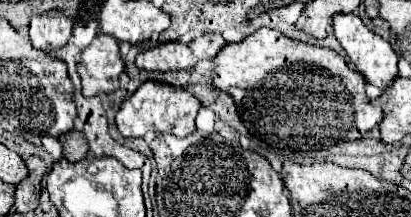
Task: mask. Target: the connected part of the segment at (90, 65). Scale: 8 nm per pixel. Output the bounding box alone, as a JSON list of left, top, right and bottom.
[78,34,124,98]

